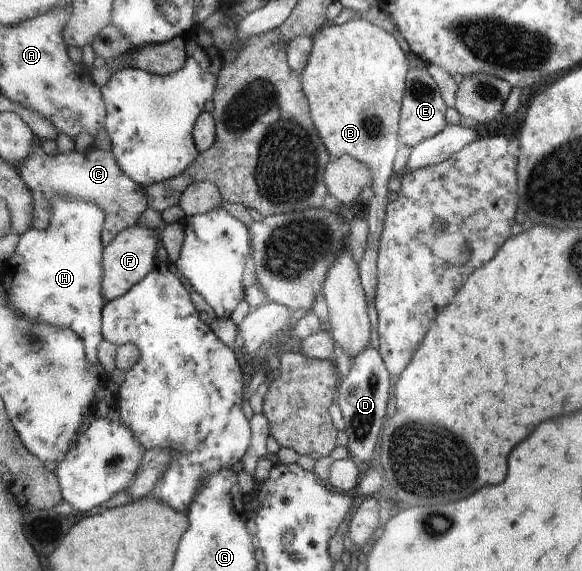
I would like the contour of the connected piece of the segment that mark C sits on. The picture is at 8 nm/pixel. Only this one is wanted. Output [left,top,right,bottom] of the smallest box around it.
[17,136,147,246]

